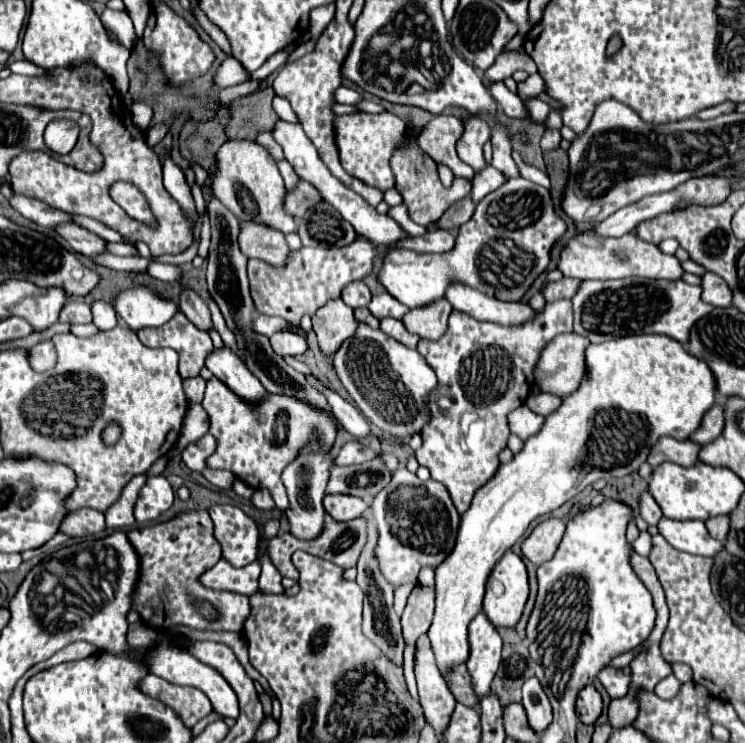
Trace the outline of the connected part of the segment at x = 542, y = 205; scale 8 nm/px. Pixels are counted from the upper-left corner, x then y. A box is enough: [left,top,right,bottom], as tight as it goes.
[378,178,566,308]

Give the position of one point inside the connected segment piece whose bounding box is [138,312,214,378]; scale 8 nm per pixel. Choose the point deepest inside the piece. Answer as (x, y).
(193, 346)

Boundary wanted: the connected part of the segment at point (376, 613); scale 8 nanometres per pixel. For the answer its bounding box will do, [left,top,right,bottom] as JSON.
[356,510,404,664]

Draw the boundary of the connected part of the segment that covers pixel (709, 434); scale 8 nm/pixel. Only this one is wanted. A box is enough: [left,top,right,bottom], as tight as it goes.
[688,404,724,446]

